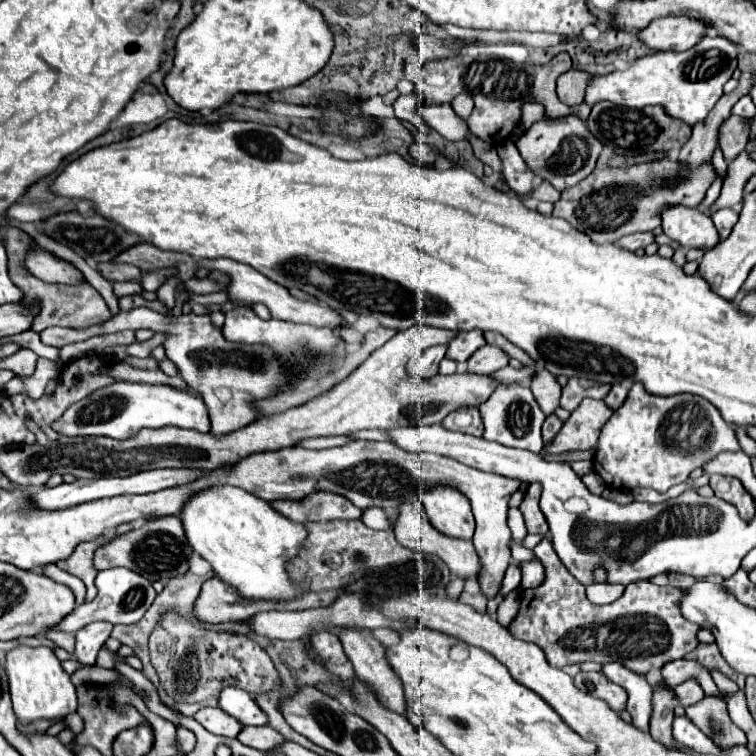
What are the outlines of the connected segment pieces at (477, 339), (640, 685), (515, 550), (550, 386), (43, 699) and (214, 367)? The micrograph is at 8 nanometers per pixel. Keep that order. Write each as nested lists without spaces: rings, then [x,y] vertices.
[[[470,330],[464,334],[458,334],[450,344],[448,344],[448,358],[454,358],[456,362],[466,362],[478,348],[486,344],[484,332],[482,330]]]
[[[616,662],[604,664],[604,676],[628,692],[626,710],[632,716],[632,724],[638,730],[648,730],[652,714],[652,686],[646,682],[646,678],[624,666],[618,666]]]
[[[510,540],[510,552],[512,552],[512,560],[514,560],[514,562],[522,562],[522,560],[526,560],[526,558],[534,558],[532,550],[528,550],[528,548],[524,548],[522,544],[516,544],[516,542],[512,542],[512,540]]]
[[[540,370],[530,384],[530,390],[540,408],[544,410],[544,414],[552,416],[559,406],[562,390],[560,384],[556,382],[556,378],[552,374],[548,374],[546,370]]]
[[[16,646],[6,652],[6,672],[10,682],[10,694],[14,712],[20,722],[30,724],[40,718],[64,718],[70,712],[76,712],[78,698],[76,688],[70,682],[70,676],[64,672],[60,660],[46,646]]]
[[[134,308],[128,312],[120,312],[106,320],[104,324],[90,326],[86,330],[72,330],[72,328],[48,328],[40,332],[40,338],[46,346],[62,348],[72,342],[82,342],[98,334],[110,334],[110,332],[120,332],[120,330],[138,330],[138,328],[148,328],[152,332],[166,334],[164,340],[164,350],[166,356],[174,362],[178,368],[182,380],[188,384],[188,388],[196,390],[202,400],[206,402],[212,418],[212,434],[222,436],[228,432],[234,432],[242,426],[248,426],[260,416],[260,410],[254,402],[266,400],[284,388],[290,386],[290,382],[296,380],[294,370],[278,358],[268,346],[254,344],[236,344],[224,338],[222,328],[216,328],[210,320],[208,314],[198,316],[194,312],[182,314],[182,316],[164,316],[158,314],[150,308]]]

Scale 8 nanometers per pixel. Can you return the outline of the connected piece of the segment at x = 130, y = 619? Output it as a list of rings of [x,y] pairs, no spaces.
[[[108,568],[104,572],[98,572],[96,588],[98,588],[96,598],[92,602],[84,604],[82,608],[76,608],[54,630],[78,632],[82,626],[86,626],[94,620],[104,620],[104,622],[110,622],[110,624],[136,624],[146,614],[152,600],[156,598],[156,592],[154,592],[152,584],[148,580],[144,580],[140,574],[134,574],[128,568]]]

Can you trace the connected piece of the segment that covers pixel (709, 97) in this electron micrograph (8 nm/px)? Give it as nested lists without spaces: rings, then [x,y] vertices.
[[[704,36],[694,48],[686,52],[656,52],[642,56],[624,72],[612,72],[606,76],[596,76],[586,88],[586,104],[596,104],[600,100],[610,100],[612,104],[628,108],[644,108],[660,104],[672,114],[694,126],[704,120],[722,96],[722,86],[732,78],[738,66],[738,46],[724,36],[712,38]]]

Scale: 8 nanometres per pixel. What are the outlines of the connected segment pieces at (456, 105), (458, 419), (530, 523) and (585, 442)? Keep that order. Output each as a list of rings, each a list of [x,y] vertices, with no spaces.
[[[462,94],[462,96],[456,96],[456,98],[452,100],[452,108],[454,108],[454,112],[456,112],[460,118],[466,120],[468,114],[472,112],[472,108],[474,108],[474,102],[472,102],[470,96]]]
[[[468,408],[468,410],[458,410],[454,414],[450,414],[442,426],[446,430],[454,430],[454,432],[462,432],[462,434],[470,434],[480,438],[484,434],[484,426],[482,426],[482,418],[478,408]]]
[[[530,484],[526,494],[524,494],[524,500],[520,504],[520,512],[524,516],[524,522],[526,522],[526,528],[528,528],[528,534],[548,534],[548,524],[546,524],[546,518],[538,506],[538,500],[540,500],[540,484]]]
[[[584,400],[578,410],[574,410],[568,422],[562,426],[556,442],[546,446],[550,454],[570,452],[570,450],[590,450],[598,442],[598,432],[604,422],[614,414],[604,400]]]

